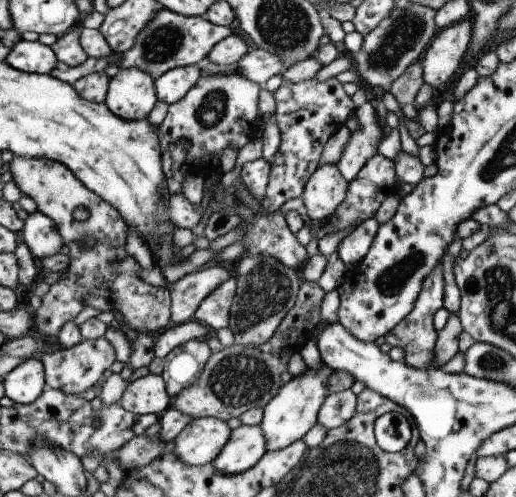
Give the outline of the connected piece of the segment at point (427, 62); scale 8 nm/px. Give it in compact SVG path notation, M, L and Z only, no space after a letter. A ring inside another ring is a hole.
M465 18L436 33L420 57L424 83L437 91L453 77L470 36L471 25Z

